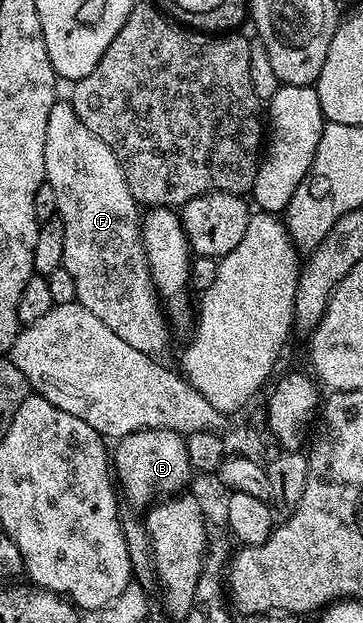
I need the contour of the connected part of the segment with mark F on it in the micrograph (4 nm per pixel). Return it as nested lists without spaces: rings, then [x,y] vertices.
[[[57,99],[50,107],[50,117],[46,119],[44,179],[50,187],[54,187],[56,217],[64,228],[62,231],[62,259],[64,260],[62,268],[70,271],[70,276],[74,279],[76,300],[79,301],[82,307],[86,307],[86,311],[90,311],[95,317],[102,319],[102,323],[106,323],[106,327],[110,327],[110,331],[114,331],[114,335],[119,335],[125,343],[130,343],[130,347],[135,347],[137,351],[142,351],[143,353],[160,355],[160,352],[168,345],[168,325],[170,326],[170,321],[166,316],[165,310],[162,308],[162,302],[156,292],[156,284],[153,283],[152,276],[148,270],[148,260],[144,254],[141,210],[138,208],[138,202],[130,195],[130,187],[126,183],[126,175],[122,171],[122,167],[118,163],[114,151],[110,151],[110,147],[106,147],[106,143],[102,143],[102,139],[98,139],[98,135],[94,135],[94,131],[90,131],[90,127],[86,127],[86,123],[82,123],[82,119],[78,119],[71,100],[68,99]]]

